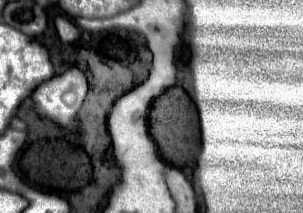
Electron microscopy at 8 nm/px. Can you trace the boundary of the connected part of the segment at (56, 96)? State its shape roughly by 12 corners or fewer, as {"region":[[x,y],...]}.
{"region":[[72,68],[42,82],[32,100],[40,116],[78,132],[88,92]]}

